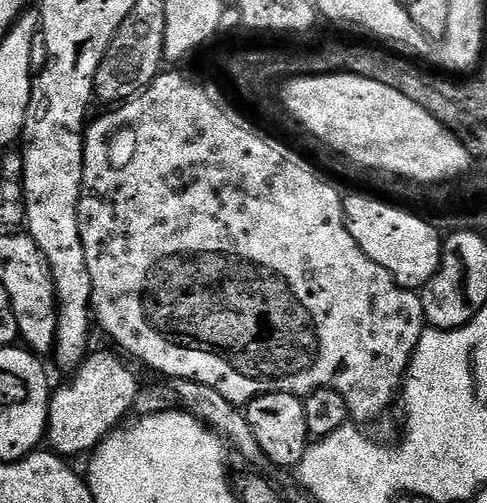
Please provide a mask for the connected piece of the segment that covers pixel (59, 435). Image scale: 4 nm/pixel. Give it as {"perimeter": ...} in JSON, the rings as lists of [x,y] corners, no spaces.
{"perimeter":[[[92,351],[68,379],[72,380],[52,391],[45,440],[55,455],[72,458],[82,452],[94,452],[104,436],[120,427],[127,415],[132,415],[141,381],[122,355],[111,352]]]}

